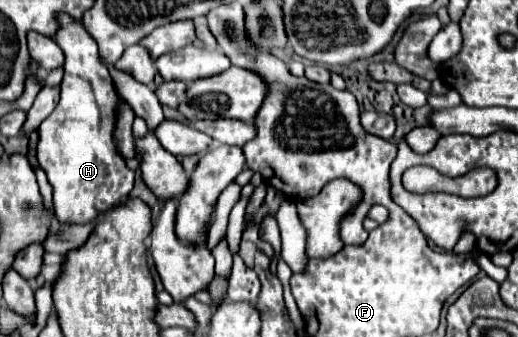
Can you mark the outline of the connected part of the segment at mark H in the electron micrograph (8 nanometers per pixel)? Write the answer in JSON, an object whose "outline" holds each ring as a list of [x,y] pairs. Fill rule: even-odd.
{"outline":[[[70,23],[54,39],[56,43],[60,43],[66,55],[64,79],[60,85],[60,103],[38,127],[38,133],[40,133],[38,161],[48,175],[48,181],[54,187],[54,209],[58,219],[62,223],[88,223],[98,217],[98,211],[106,211],[114,203],[120,203],[122,199],[128,197],[128,193],[134,187],[134,171],[126,167],[126,161],[118,153],[114,143],[118,95],[106,65],[100,61],[96,41],[84,31],[82,23]]]}

